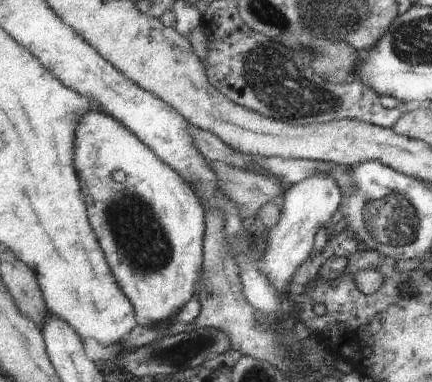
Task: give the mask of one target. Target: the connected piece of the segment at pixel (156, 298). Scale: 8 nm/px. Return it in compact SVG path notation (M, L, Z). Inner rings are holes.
M104 111L82 115L76 127L76 173L80 175L80 189L84 187L84 203L88 203L92 231L96 231L104 255L108 255L108 267L114 273L116 285L130 299L136 327L168 329L176 323L182 307L196 297L196 285L202 279L206 213L200 199L174 169L164 165L136 135Z

